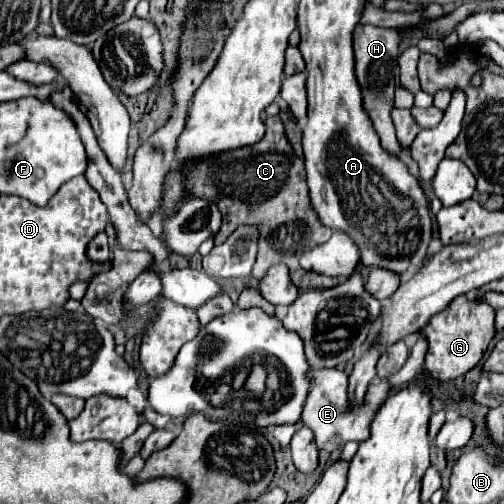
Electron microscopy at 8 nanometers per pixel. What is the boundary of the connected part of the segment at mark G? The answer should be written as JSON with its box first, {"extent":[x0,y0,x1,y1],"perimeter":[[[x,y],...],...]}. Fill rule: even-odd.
{"extent":[422,295,494,381],"perimeter":[[[462,295],[456,297],[442,313],[434,315],[422,333],[428,339],[428,353],[424,361],[426,373],[430,373],[436,381],[450,381],[468,373],[480,363],[488,343],[494,337],[494,309]]]}

